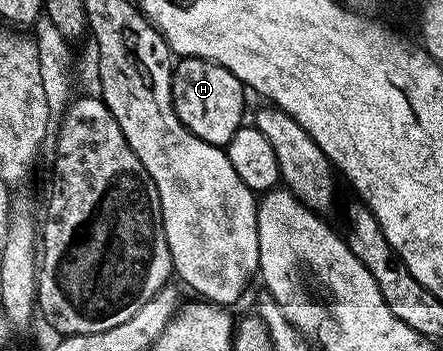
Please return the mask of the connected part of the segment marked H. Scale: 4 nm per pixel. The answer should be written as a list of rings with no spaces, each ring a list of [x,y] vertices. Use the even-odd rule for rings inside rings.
[[[191,56],[179,59],[174,64],[172,94],[180,122],[184,122],[184,126],[192,130],[196,138],[204,138],[204,142],[225,146],[230,143],[236,130],[243,127],[242,111],[246,108],[247,96],[244,86],[228,69],[213,60]]]

